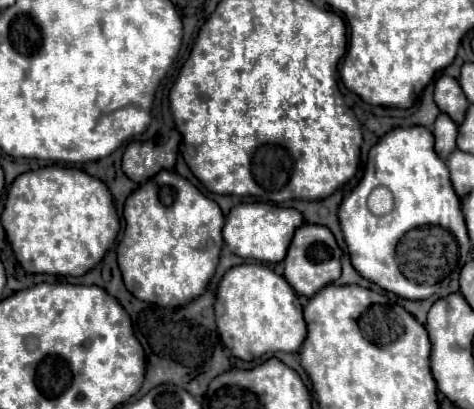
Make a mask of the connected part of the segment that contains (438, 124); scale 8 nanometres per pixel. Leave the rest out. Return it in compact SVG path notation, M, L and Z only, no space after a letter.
M441 113L435 121L433 127L433 135L435 135L435 151L441 159L447 159L447 155L455 149L455 139L457 139L457 123Z

